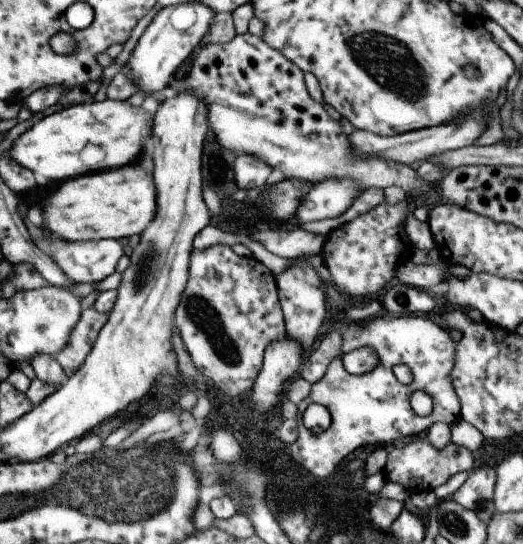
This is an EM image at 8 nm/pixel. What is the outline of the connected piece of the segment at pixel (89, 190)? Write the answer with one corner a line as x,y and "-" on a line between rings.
137,163
60,183
42,202
44,225
53,235
68,242
118,240
140,235
158,215
158,187
153,173
149,175
135,165

